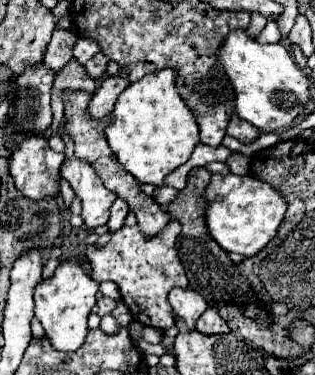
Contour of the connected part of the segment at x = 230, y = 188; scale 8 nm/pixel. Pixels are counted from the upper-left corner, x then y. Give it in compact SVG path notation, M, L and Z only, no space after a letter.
M212 174L210 184L204 190L206 198L206 228L210 236L226 250L238 252L242 256L254 256L270 238L274 238L284 212L286 202L276 194L276 190L252 176L236 176L236 174Z

